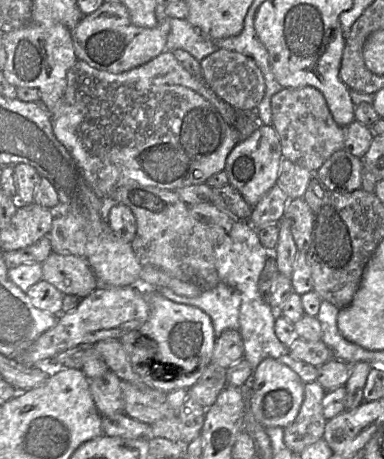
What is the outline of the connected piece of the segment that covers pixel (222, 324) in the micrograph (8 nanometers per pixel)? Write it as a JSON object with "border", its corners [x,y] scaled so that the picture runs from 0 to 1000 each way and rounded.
{"border":[[[570,614],[560,627],[549,632],[529,632],[518,645],[503,647],[503,649],[461,643],[445,630],[435,625],[383,627],[383,630],[404,630],[419,643],[424,643],[427,647],[432,647],[435,651],[456,660],[505,667],[526,675],[531,682],[536,682],[547,691],[563,736],[570,734],[589,719],[622,719],[622,675],[625,675],[628,649],[625,649],[622,636],[596,621]]]}

